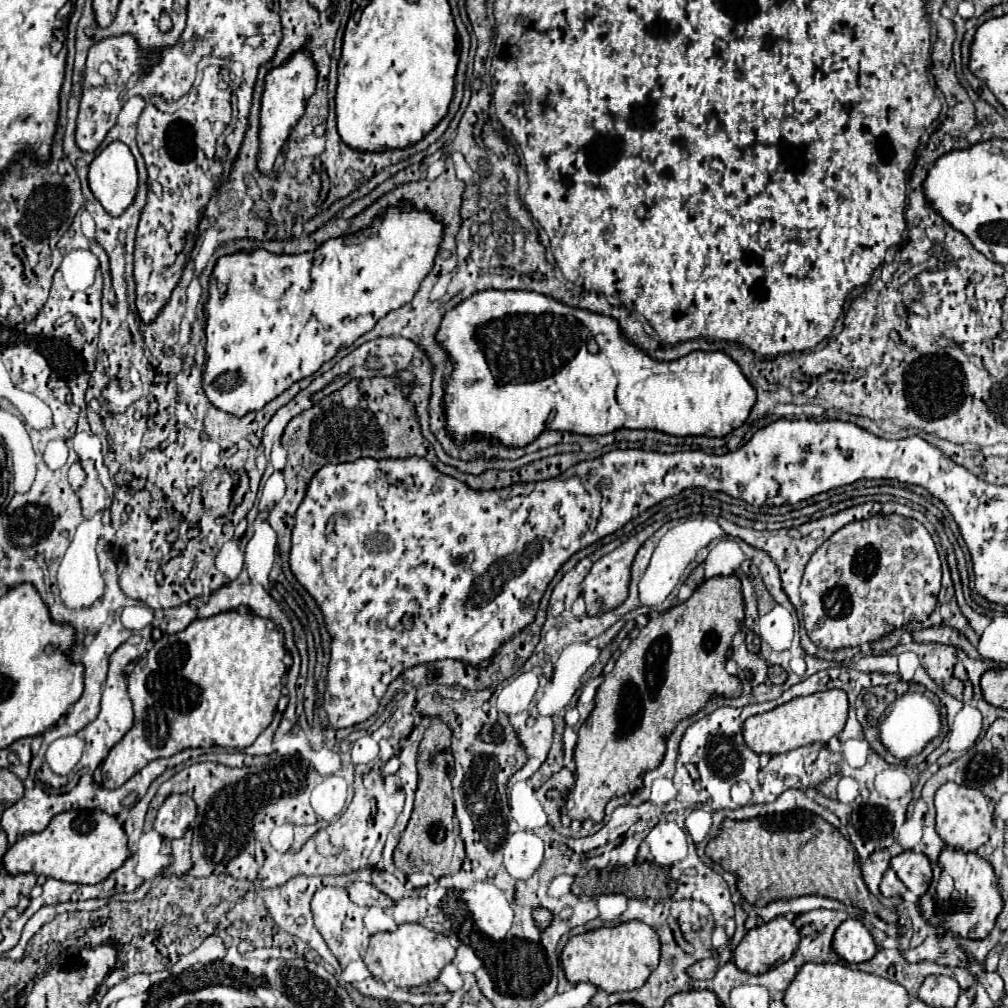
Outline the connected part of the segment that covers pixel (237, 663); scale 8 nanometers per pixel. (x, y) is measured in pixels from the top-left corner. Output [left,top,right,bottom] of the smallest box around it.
[101,612,285,790]

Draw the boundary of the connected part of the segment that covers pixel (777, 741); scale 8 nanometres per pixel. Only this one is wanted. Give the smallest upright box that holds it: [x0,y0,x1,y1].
[743,688,849,756]

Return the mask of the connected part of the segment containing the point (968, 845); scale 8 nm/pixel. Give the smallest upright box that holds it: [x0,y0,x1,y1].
[935,782,993,852]

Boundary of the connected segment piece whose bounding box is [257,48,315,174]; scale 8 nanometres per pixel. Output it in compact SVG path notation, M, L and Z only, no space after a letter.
M301 48L293 52L281 66L271 68L265 76L265 90L261 98L261 116L259 116L259 158L257 168L261 174L269 174L275 166L277 156L285 140L289 138L293 126L303 116L307 100L315 94L311 88L311 52Z

